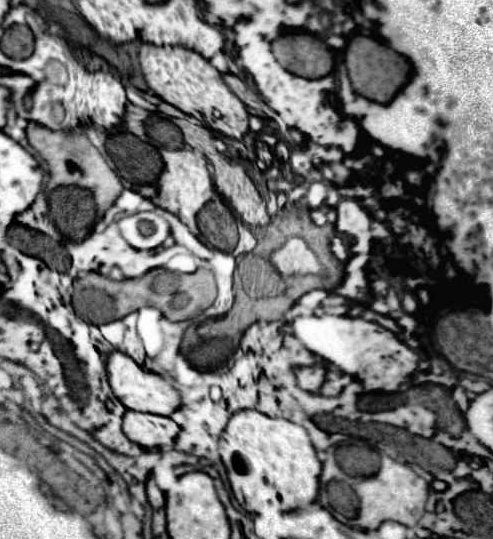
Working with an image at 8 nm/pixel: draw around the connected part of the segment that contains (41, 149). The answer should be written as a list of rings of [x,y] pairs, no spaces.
[[[34,121],[28,123],[26,127],[26,137],[28,143],[38,151],[38,155],[48,163],[50,167],[50,187],[60,187],[60,185],[78,185],[88,191],[92,191],[92,197],[96,201],[98,209],[98,219],[106,213],[110,205],[118,199],[118,195],[124,191],[120,177],[108,167],[104,157],[98,153],[98,149],[88,141],[84,133],[76,131],[52,131],[44,125],[38,125]]]

